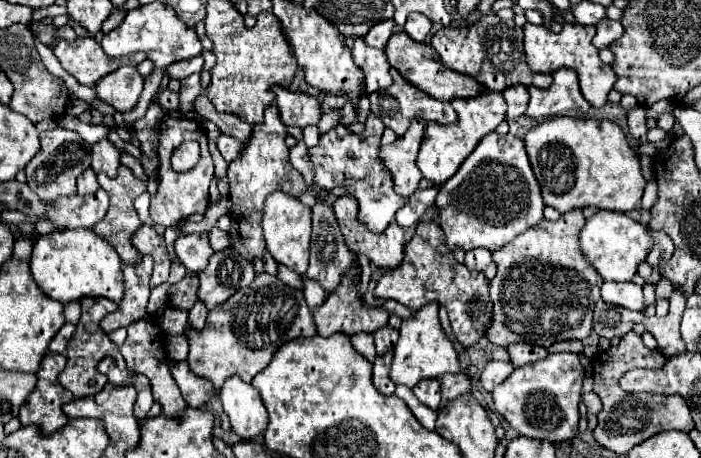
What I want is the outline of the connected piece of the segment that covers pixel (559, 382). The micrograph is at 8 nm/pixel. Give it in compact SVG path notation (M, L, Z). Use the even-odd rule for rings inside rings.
M561 352L549 354L539 364L527 364L527 368L515 368L511 376L493 390L495 410L515 428L521 436L563 442L577 434L579 402L585 370L577 354Z

